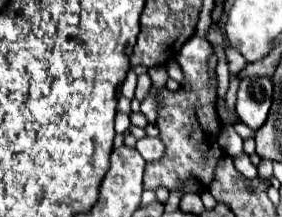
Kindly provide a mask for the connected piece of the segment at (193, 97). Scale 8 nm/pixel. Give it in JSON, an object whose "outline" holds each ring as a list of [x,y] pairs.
{"outline":[[[192,37],[178,53],[178,63],[188,79],[188,87],[178,89],[176,93],[164,89],[162,91],[162,109],[158,113],[158,127],[160,137],[166,145],[164,159],[156,163],[146,165],[144,173],[144,187],[156,189],[160,185],[168,187],[170,191],[180,187],[182,181],[194,179],[208,187],[212,181],[212,171],[218,163],[218,159],[224,155],[222,149],[218,149],[218,135],[220,135],[220,119],[216,113],[216,77],[208,73],[206,59],[212,53],[212,47],[206,39]]]}

